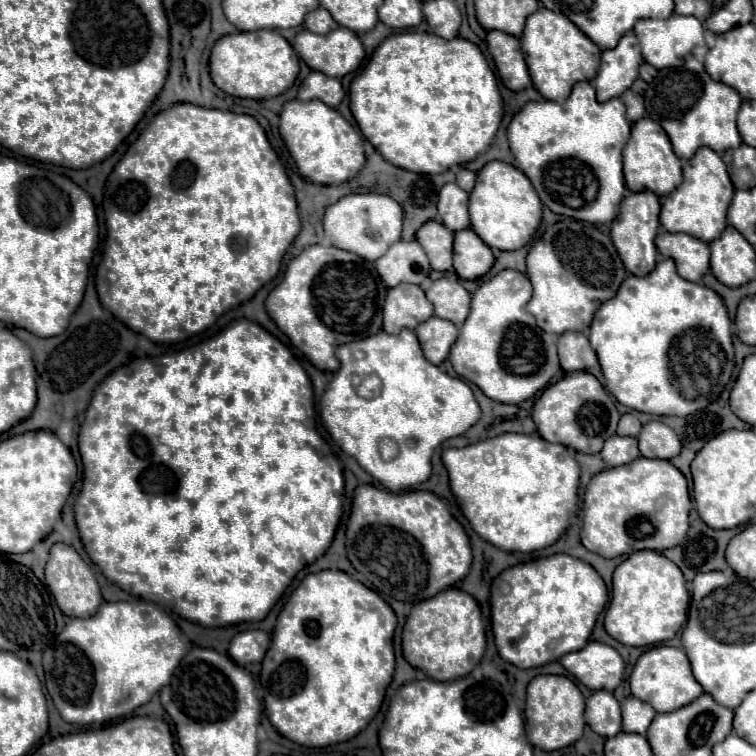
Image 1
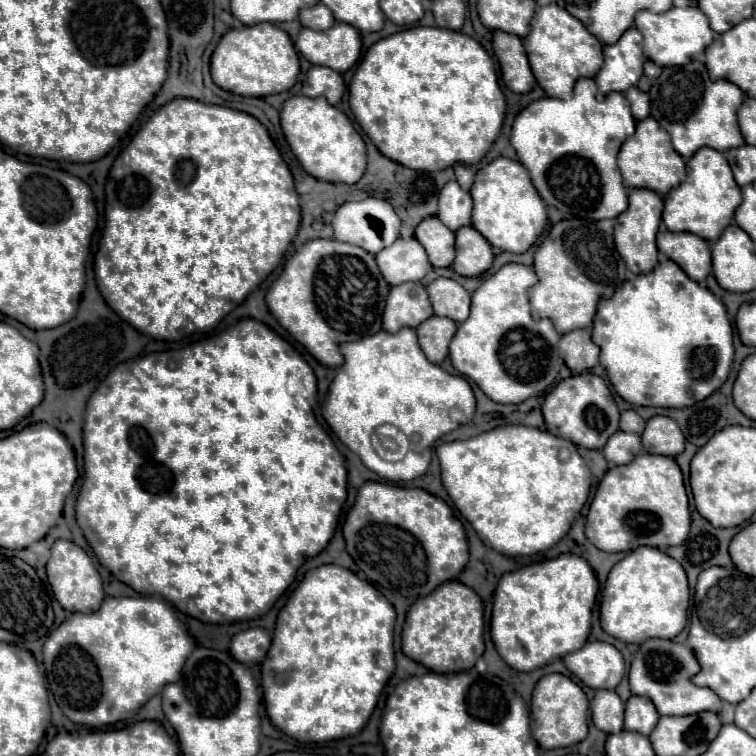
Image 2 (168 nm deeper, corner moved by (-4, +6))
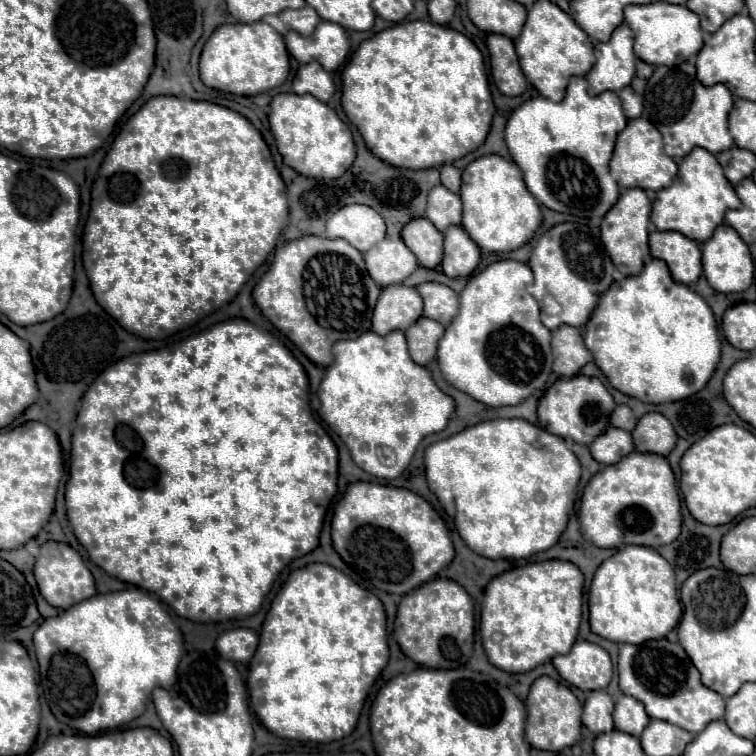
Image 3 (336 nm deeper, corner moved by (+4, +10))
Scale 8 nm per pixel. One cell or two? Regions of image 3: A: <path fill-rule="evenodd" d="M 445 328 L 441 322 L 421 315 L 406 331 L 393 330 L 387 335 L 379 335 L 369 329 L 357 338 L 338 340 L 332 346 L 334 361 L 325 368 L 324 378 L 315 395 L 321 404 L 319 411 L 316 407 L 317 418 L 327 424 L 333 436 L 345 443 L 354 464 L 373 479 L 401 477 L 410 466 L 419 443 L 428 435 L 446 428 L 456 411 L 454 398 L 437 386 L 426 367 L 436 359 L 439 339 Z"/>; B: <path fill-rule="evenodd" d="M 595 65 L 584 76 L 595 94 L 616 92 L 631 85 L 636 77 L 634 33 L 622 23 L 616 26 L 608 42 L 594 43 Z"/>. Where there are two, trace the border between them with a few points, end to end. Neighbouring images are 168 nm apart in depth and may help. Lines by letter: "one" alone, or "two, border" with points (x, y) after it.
A: two, border (404, 331), (408, 354), (414, 361), (425, 366)
B: one

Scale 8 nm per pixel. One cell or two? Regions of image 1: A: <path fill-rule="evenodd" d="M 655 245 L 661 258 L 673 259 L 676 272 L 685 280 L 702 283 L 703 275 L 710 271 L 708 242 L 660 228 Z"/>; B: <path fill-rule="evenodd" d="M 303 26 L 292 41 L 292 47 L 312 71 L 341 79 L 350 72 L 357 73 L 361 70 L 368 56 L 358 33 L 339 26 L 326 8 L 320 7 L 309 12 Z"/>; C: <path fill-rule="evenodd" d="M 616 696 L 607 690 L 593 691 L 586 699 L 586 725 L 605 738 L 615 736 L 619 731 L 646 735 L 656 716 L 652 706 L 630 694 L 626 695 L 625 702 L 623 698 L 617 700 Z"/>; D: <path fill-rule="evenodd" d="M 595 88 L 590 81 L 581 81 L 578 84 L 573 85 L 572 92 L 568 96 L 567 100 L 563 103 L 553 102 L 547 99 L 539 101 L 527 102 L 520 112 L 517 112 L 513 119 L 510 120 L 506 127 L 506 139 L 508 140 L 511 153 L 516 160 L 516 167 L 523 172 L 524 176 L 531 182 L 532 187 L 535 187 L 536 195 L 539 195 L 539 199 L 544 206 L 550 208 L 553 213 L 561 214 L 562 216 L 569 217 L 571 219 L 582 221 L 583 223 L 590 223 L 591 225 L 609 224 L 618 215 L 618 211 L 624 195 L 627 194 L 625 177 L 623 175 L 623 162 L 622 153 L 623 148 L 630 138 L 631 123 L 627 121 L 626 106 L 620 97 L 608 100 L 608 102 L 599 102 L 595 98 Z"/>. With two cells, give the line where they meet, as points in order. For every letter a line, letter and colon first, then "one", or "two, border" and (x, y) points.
A: one
B: two, border (338, 26), (324, 34), (315, 33), (303, 28)
C: two, border (621, 700), (619, 709), (621, 712), (622, 730)
D: one

